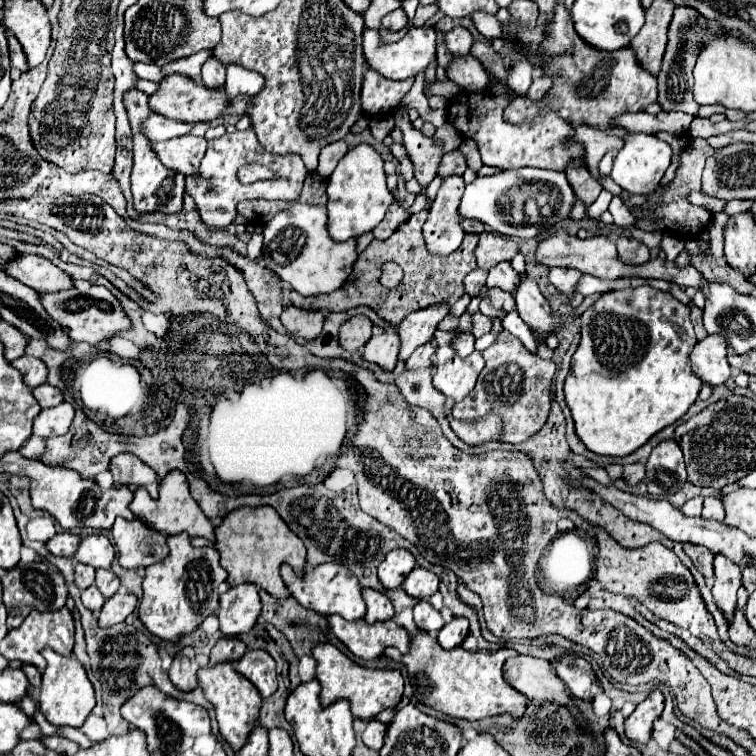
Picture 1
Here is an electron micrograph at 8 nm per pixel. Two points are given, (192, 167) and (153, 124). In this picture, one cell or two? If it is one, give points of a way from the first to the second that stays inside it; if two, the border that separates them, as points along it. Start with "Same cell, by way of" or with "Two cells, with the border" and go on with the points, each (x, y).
Two cells, with the border (151, 142), (167, 141), (168, 139), (175, 139), (176, 137), (181, 137), (182, 135), (190, 134)

